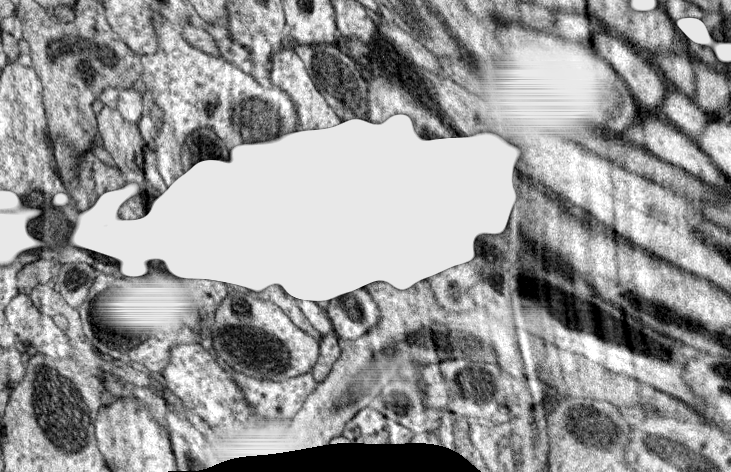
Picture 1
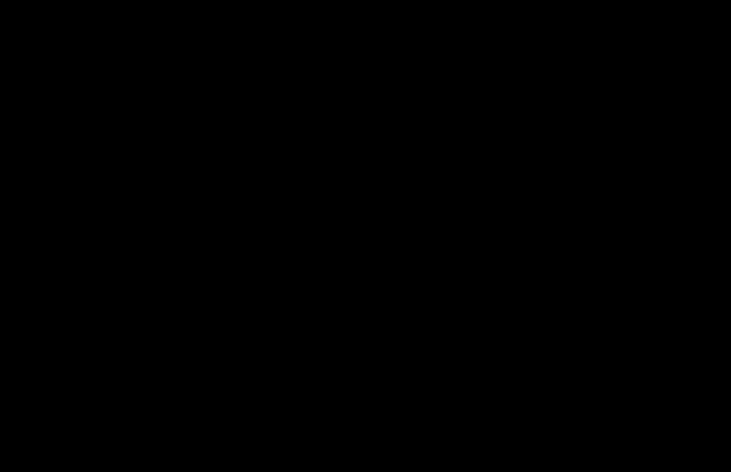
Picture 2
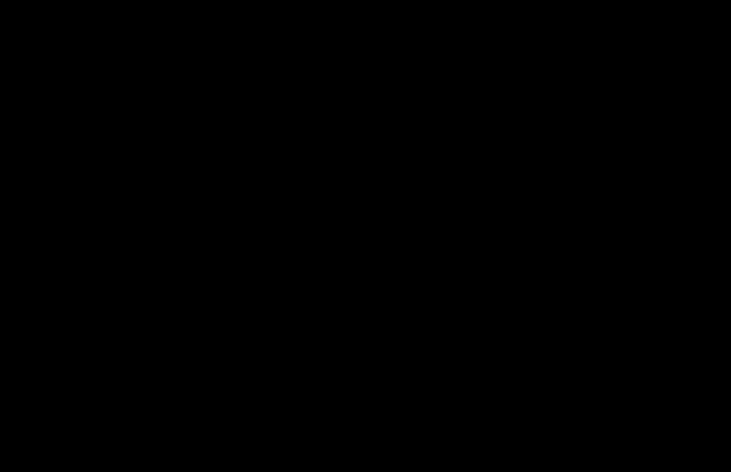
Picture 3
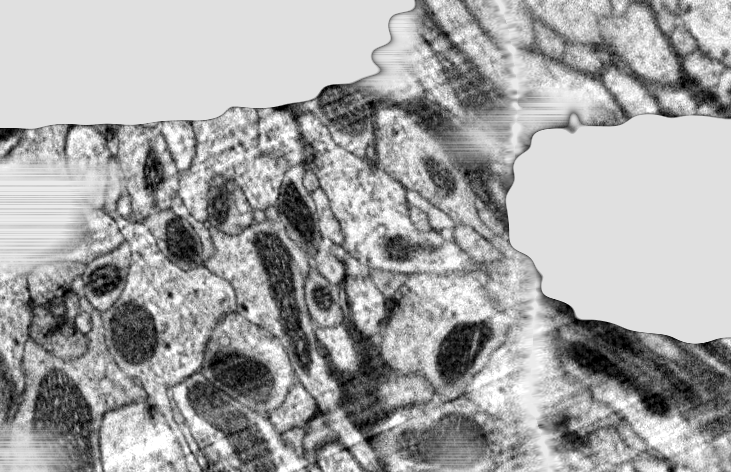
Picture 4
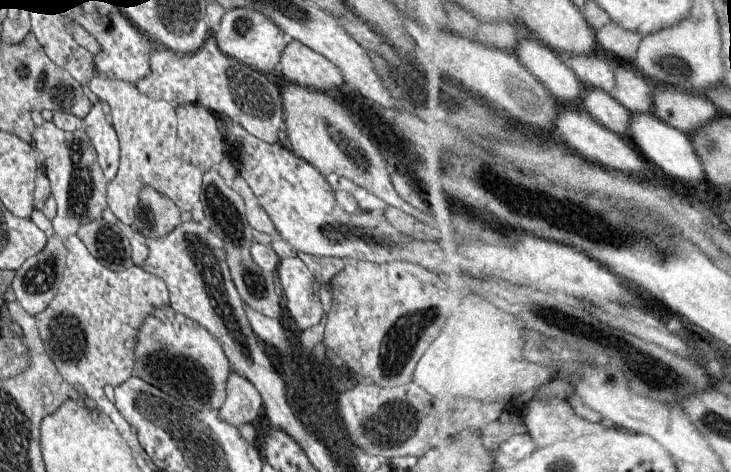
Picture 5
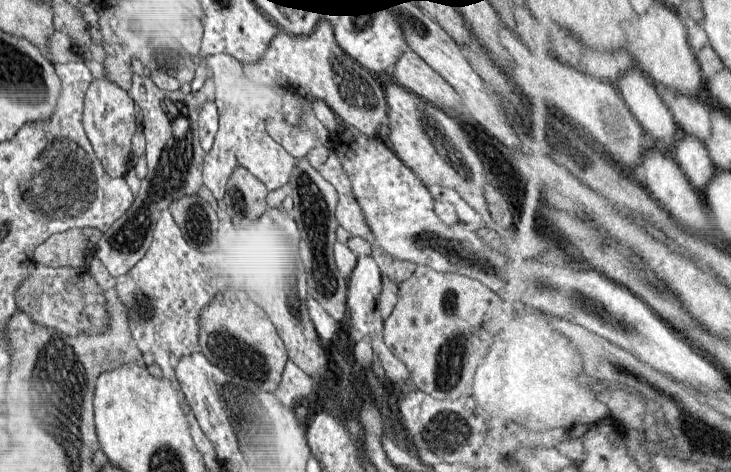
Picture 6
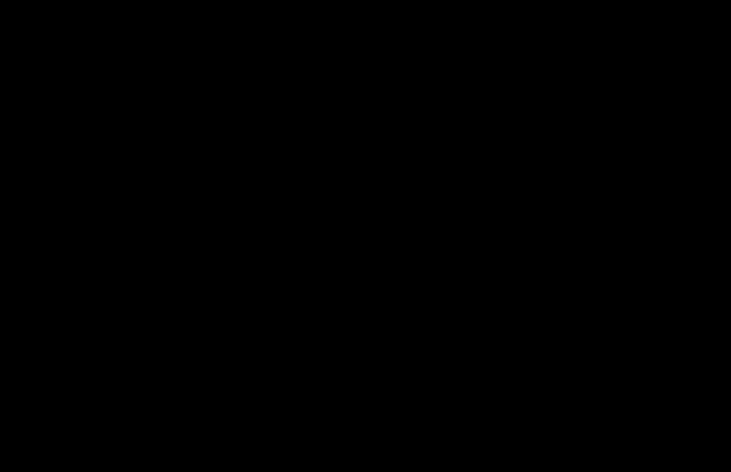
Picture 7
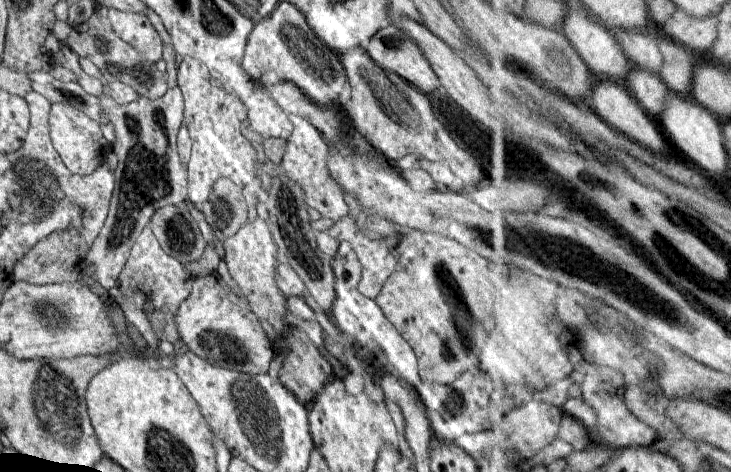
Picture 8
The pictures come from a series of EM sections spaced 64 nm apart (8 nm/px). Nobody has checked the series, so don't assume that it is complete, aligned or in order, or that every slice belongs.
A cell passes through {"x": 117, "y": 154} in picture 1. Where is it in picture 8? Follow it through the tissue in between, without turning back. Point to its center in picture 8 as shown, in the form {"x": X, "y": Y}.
{"x": 150, "y": 175}

